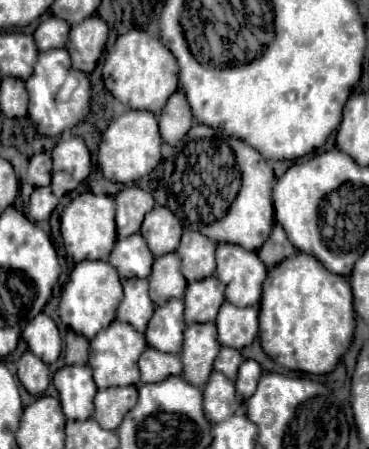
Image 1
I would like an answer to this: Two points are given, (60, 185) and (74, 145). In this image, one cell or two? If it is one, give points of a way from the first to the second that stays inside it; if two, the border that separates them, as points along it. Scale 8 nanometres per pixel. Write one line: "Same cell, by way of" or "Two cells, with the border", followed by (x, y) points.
Two cells, with the border (52, 172), (66, 171), (82, 184)

